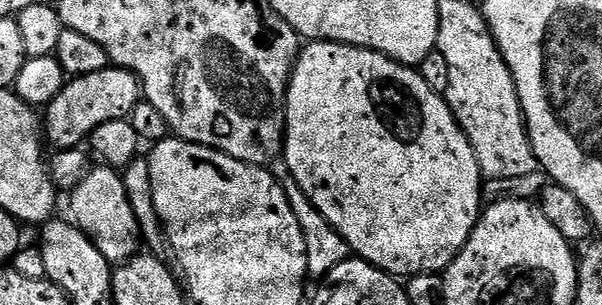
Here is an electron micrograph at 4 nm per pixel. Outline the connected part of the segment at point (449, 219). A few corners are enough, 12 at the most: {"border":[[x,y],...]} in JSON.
{"border":[[312,41],[282,156],[359,258],[443,273],[482,210],[441,92]]}

